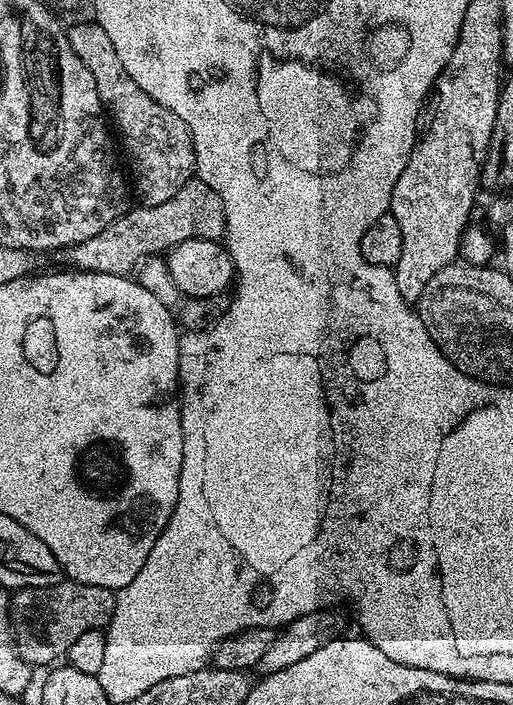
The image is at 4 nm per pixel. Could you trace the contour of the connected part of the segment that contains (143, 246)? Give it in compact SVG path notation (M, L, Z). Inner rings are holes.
M193 178L166 202L158 206L129 207L117 220L110 222L106 230L94 234L94 238L90 238L86 245L86 268L89 272L122 276L131 273L131 268L139 260L156 256L159 252L160 255L167 254L171 248L178 246L178 242L186 242L186 238L223 241L225 226L224 200L218 198L218 194L206 186L206 182Z

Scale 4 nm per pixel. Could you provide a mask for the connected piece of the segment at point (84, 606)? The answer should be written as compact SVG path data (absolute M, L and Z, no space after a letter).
M65 578L45 588L18 588L10 596L12 640L27 664L52 666L59 656L67 657L70 646L86 630L107 629L115 609L116 592L106 586L86 586Z

